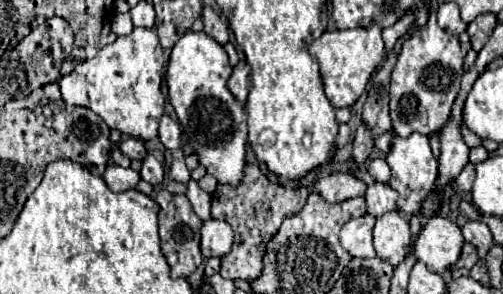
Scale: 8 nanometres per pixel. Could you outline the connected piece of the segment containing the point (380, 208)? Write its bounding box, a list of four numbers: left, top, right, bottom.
[366,183,396,217]

